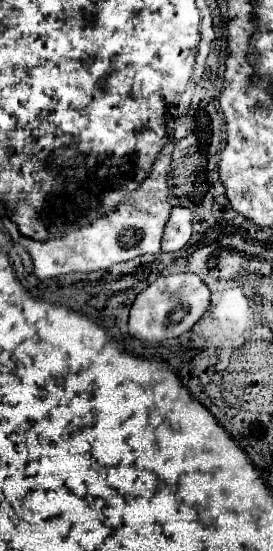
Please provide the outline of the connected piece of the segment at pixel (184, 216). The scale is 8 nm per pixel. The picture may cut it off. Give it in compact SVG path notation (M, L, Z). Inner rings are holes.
M172 208L170 220L166 222L164 236L162 236L162 252L176 252L182 250L190 240L190 226L192 214L188 208Z

